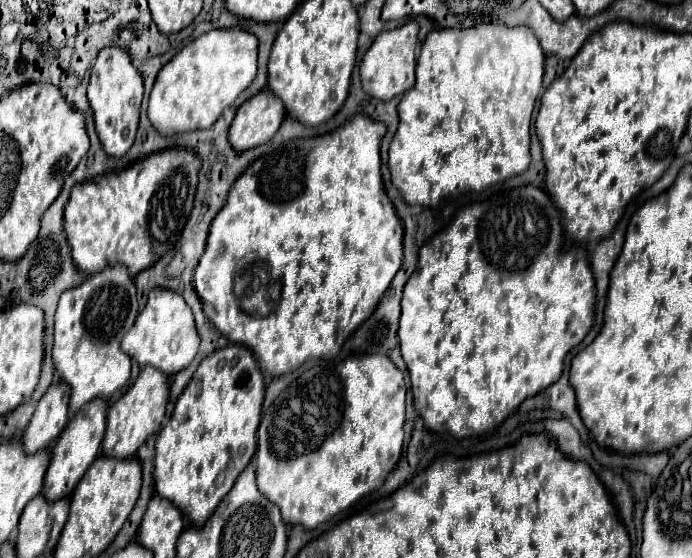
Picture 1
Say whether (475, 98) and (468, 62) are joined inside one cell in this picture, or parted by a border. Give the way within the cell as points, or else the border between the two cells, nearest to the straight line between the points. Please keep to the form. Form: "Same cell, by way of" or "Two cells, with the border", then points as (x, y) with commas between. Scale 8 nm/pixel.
Same cell, by way of (474, 97)

